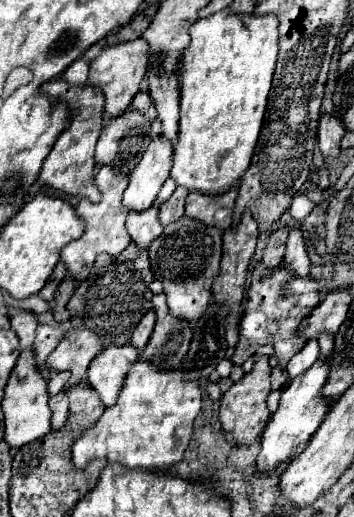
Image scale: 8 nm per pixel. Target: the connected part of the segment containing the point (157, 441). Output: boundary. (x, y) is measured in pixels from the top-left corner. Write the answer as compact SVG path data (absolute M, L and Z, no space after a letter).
M136 362L128 372L118 402L106 408L94 428L86 430L74 442L72 464L82 470L88 462L106 458L108 462L120 462L130 470L142 468L166 472L170 466L182 462L200 404L202 390L198 382L186 382L178 370L164 372L152 364Z

